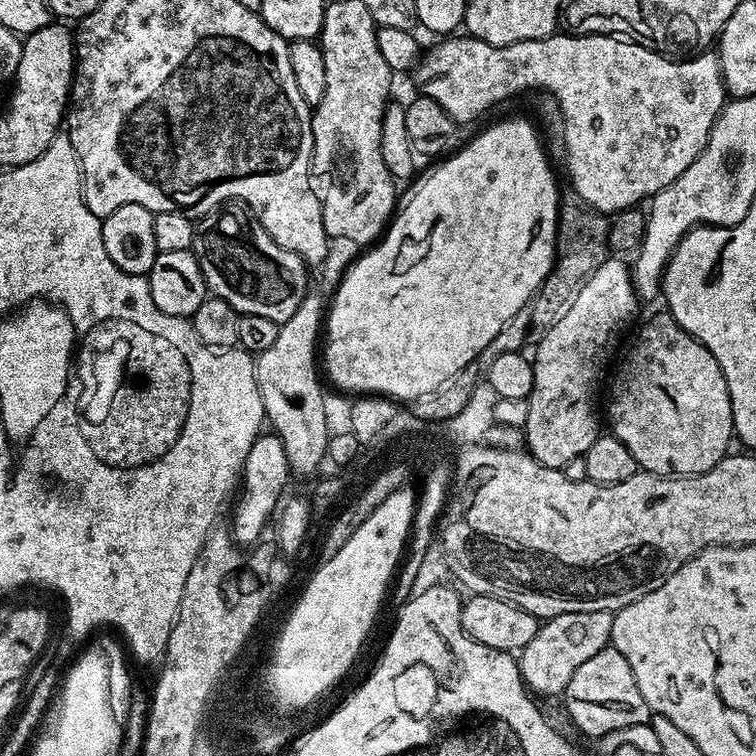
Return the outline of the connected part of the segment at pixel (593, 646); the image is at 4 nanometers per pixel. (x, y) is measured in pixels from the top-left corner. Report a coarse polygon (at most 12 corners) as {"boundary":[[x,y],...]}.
{"boundary":[[613,613],[547,617],[518,653],[533,693],[559,697],[609,647]]}

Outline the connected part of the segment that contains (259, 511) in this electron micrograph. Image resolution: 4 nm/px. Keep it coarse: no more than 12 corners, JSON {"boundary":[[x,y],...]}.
{"boundary":[[279,436],[246,454],[230,523],[252,546],[285,495],[290,469]]}

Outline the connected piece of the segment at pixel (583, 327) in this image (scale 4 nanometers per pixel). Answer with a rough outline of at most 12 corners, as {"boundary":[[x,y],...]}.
{"boundary":[[609,258],[539,337],[522,435],[563,470],[601,435],[596,391],[642,307]]}

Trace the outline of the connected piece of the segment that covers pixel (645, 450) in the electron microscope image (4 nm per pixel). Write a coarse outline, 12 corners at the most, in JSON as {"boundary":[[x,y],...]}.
{"boundary":[[654,317],[608,396],[656,476],[697,476],[734,434],[718,358]]}

